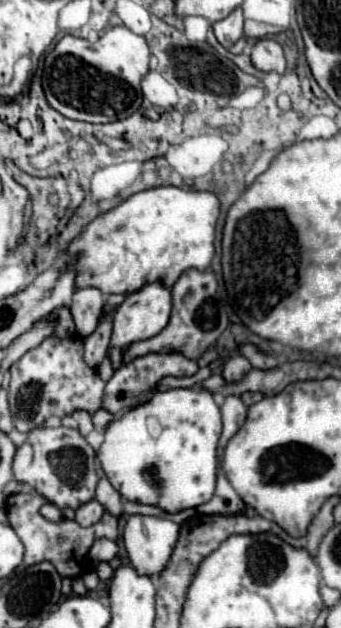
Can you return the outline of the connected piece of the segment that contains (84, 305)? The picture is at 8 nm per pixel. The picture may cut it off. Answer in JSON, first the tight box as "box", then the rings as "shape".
{"box":[70,287,106,337],"shape":[[[76,287],[74,289],[70,311],[76,323],[76,331],[82,337],[88,337],[96,329],[104,301],[106,301],[104,293],[96,287],[82,287],[82,289]]]}

